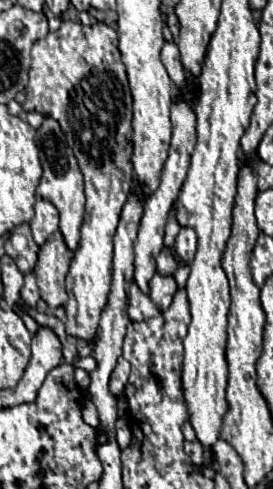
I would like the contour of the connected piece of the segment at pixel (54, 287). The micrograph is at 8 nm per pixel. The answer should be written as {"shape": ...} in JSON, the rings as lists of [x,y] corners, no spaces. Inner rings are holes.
{"shape":[[[53,232],[51,238],[47,238],[47,242],[39,248],[35,276],[37,276],[37,286],[41,290],[41,298],[49,304],[51,310],[67,302],[65,276],[71,258],[73,252],[67,248],[61,232]]]}

